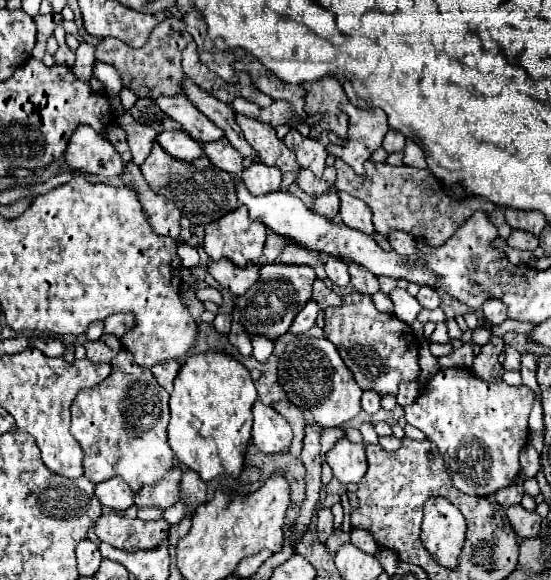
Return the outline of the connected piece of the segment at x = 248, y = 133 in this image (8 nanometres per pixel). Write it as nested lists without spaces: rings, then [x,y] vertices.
[[[238,116],[238,126],[244,132],[246,142],[258,152],[260,162],[268,166],[278,166],[282,172],[298,170],[298,162],[294,152],[286,148],[286,144],[276,136],[276,130],[270,124],[258,124],[258,120],[250,120],[248,116]]]

